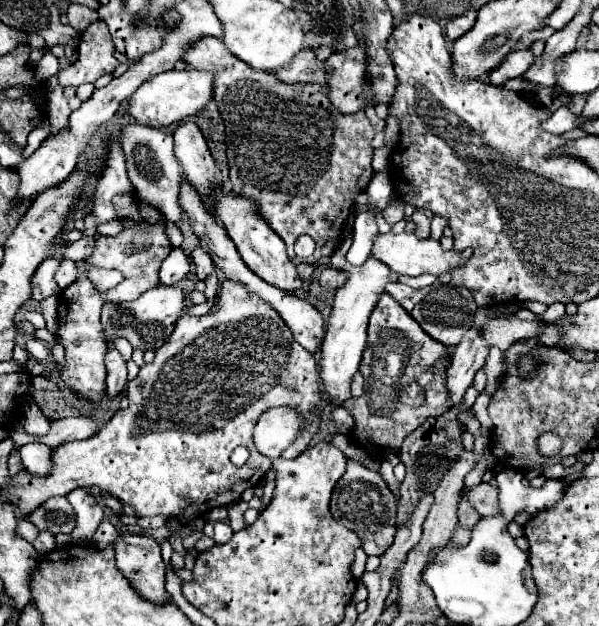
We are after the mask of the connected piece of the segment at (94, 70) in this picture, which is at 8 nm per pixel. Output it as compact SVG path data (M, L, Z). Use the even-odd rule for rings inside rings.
M98 20L88 26L84 34L80 34L78 58L68 68L58 70L56 78L62 88L66 86L82 86L86 82L96 82L104 74L112 74L118 66L114 58L114 42L110 40L110 32L106 22Z

